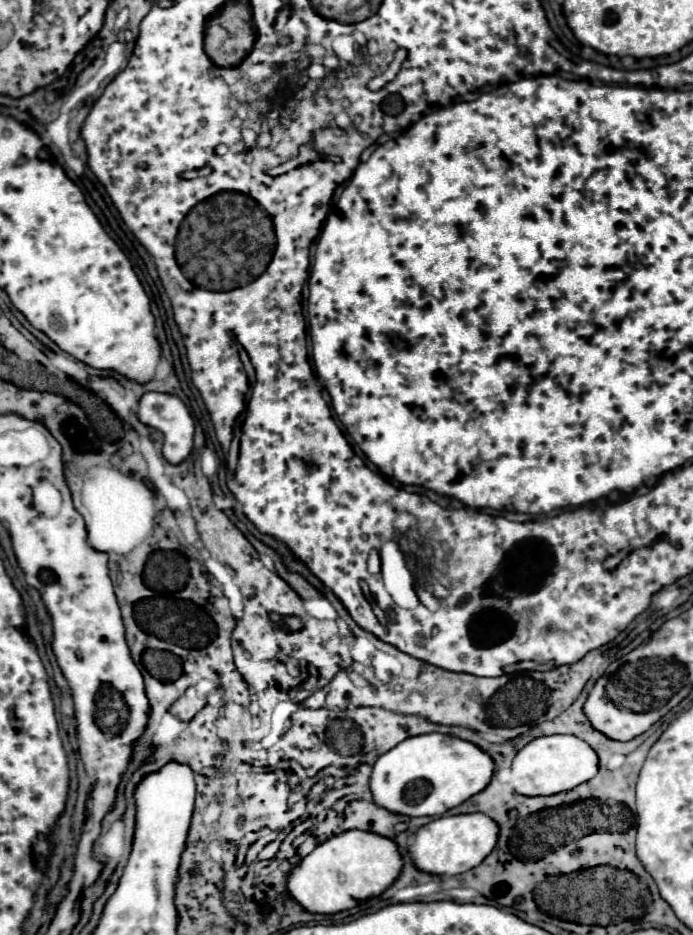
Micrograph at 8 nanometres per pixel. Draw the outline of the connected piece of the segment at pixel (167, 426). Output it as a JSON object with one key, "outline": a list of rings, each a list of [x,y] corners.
{"outline":[[[164,393],[140,397],[140,421],[164,433],[163,456],[170,463],[184,461],[193,449],[195,422],[186,405]]]}

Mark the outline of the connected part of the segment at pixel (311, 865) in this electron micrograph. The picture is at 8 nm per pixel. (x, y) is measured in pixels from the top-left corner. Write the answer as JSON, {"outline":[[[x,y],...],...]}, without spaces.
{"outline":[[[344,831],[316,845],[286,877],[286,893],[308,913],[340,913],[358,901],[378,897],[400,875],[402,857],[394,841],[366,831]]]}

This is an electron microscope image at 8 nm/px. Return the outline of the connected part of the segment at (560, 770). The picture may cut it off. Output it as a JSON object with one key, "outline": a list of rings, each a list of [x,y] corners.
{"outline":[[[550,735],[536,737],[526,747],[518,751],[512,761],[512,787],[520,795],[556,795],[560,791],[570,791],[598,773],[598,755],[590,745],[578,741],[574,735]]]}

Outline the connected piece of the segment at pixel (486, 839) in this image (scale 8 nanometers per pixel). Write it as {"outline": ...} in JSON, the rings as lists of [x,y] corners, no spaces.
{"outline":[[[484,813],[438,817],[416,831],[412,845],[408,847],[408,855],[412,859],[412,865],[424,873],[460,875],[480,865],[486,855],[490,855],[496,841],[498,825],[494,825],[494,821],[490,821],[490,817],[486,817]]]}

